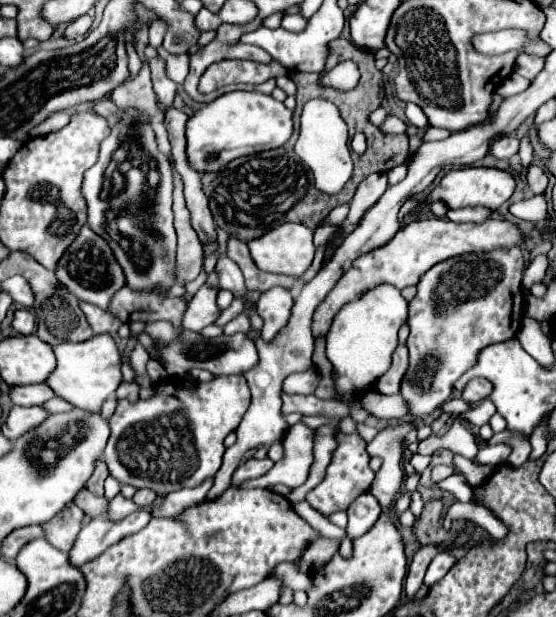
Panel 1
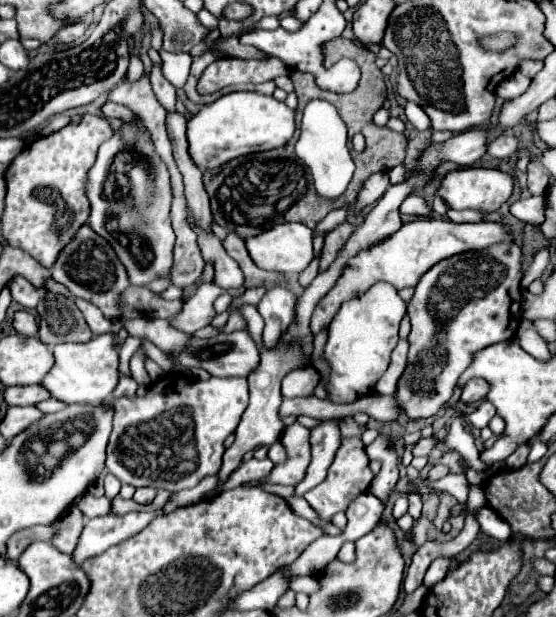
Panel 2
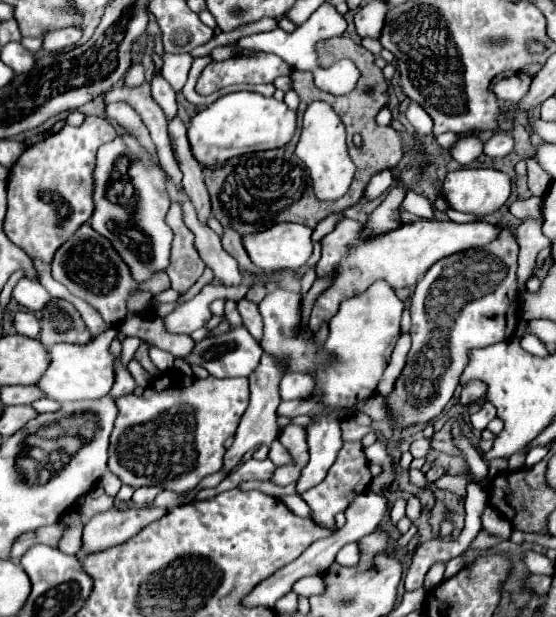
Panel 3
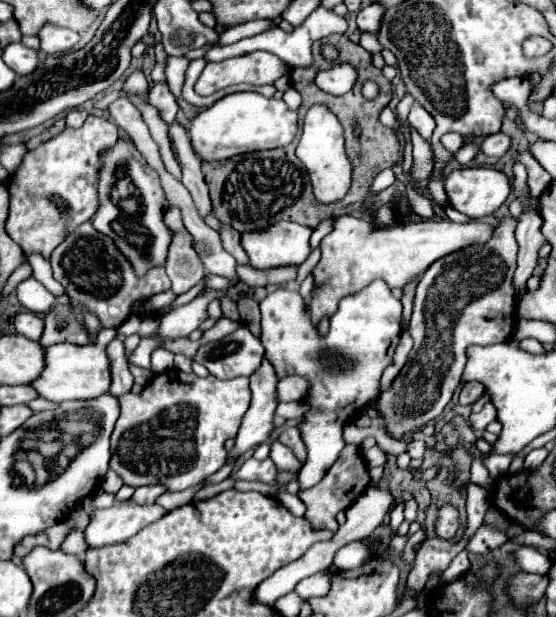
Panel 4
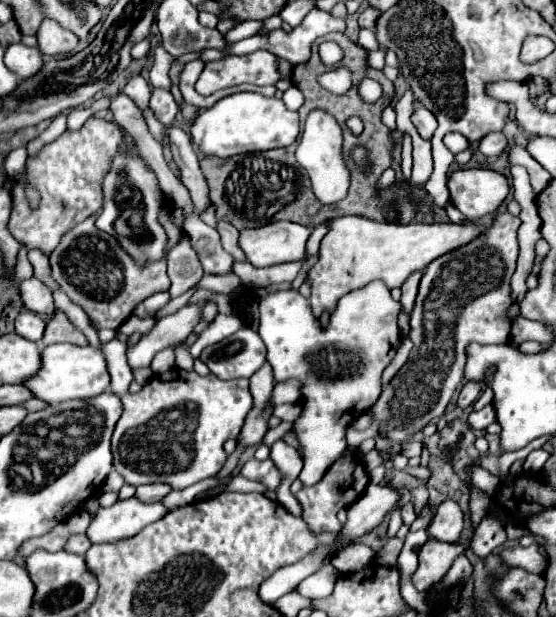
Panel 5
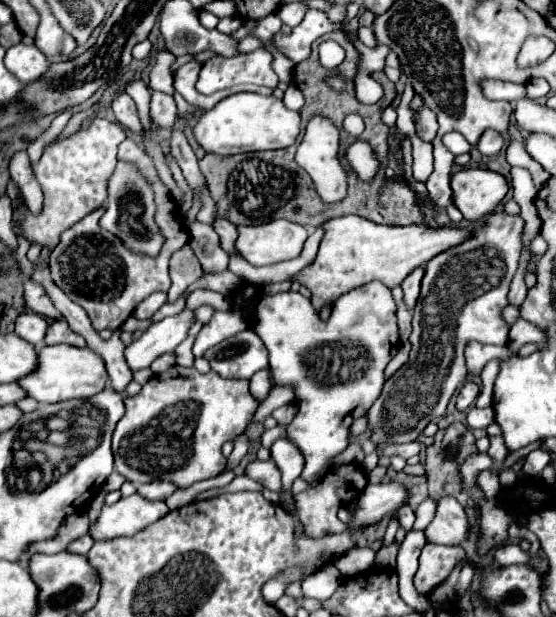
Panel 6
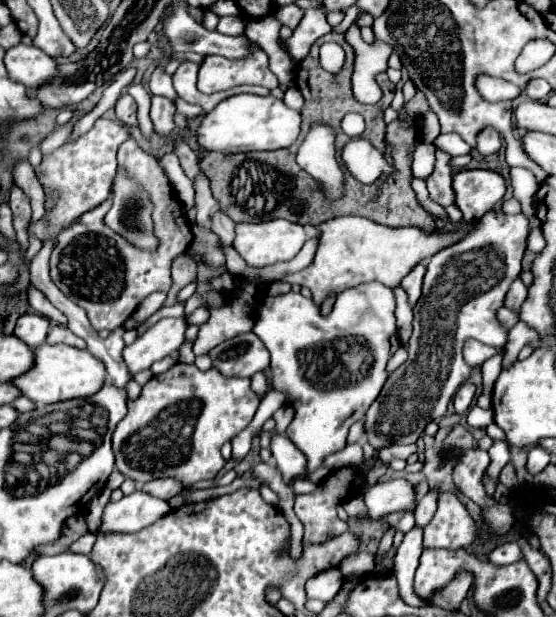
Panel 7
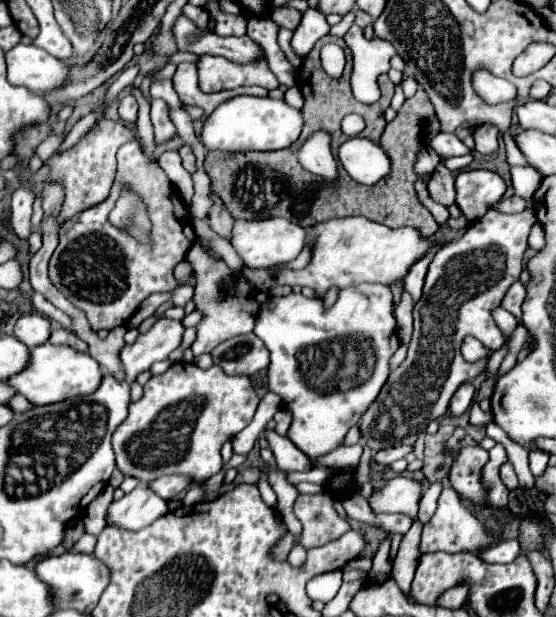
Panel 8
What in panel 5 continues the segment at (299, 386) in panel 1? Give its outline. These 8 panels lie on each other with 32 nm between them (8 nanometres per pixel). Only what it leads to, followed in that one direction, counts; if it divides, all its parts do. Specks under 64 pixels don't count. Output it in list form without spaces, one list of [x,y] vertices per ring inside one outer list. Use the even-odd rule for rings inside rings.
[[[294,380],[284,382],[284,384],[276,384],[274,392],[272,392],[272,400],[270,400],[270,408],[280,406],[280,404],[288,404],[288,402],[296,402],[300,398],[300,392],[296,390],[298,384]]]

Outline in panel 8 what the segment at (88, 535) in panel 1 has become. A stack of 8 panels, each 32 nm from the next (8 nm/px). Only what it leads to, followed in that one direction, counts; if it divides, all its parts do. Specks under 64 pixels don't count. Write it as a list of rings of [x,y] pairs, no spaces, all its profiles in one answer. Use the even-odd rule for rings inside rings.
[[[140,484],[122,500],[110,504],[108,524],[116,524],[118,528],[128,530],[140,530],[166,512],[166,500],[160,500],[160,496],[156,496],[156,492],[152,492],[146,484]]]

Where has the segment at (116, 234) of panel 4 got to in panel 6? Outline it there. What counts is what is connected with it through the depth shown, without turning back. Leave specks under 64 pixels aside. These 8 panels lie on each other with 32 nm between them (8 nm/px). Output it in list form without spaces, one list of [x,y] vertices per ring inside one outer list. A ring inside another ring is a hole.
[[[118,162],[112,178],[108,180],[108,210],[100,218],[100,226],[116,234],[128,248],[134,252],[142,252],[148,256],[156,256],[162,246],[162,236],[158,234],[158,226],[154,222],[154,198],[152,190],[144,182],[144,178],[126,162]]]

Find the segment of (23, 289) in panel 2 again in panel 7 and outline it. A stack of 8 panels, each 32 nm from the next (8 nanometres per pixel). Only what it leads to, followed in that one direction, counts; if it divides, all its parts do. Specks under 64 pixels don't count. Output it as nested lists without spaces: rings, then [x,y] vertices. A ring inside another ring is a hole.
[[[30,286],[30,292],[28,292],[28,302],[30,302],[30,306],[34,308],[34,312],[46,316],[48,320],[52,320],[52,322],[56,322],[56,324],[64,324],[64,326],[68,324],[68,318],[66,318],[58,308],[54,308],[40,290],[36,290],[36,288],[32,288],[32,286]]]

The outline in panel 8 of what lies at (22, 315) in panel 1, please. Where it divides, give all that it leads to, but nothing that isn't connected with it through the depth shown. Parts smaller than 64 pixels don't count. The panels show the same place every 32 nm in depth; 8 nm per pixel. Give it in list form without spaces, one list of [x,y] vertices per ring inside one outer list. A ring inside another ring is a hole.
[[[24,314],[20,316],[20,320],[16,322],[14,328],[14,336],[24,342],[28,348],[36,348],[40,344],[46,344],[52,332],[52,324],[50,318],[42,316],[42,314]]]

